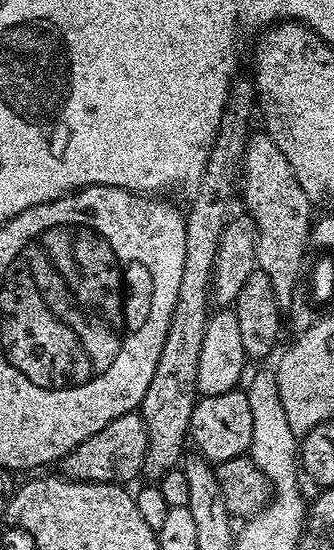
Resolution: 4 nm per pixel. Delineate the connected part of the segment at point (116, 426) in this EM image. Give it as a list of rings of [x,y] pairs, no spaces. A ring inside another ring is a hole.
[[[132,412],[117,416],[101,432],[93,432],[89,440],[77,444],[61,460],[62,473],[77,482],[114,482],[131,484],[135,477],[140,477],[147,451],[147,421],[142,413]]]

